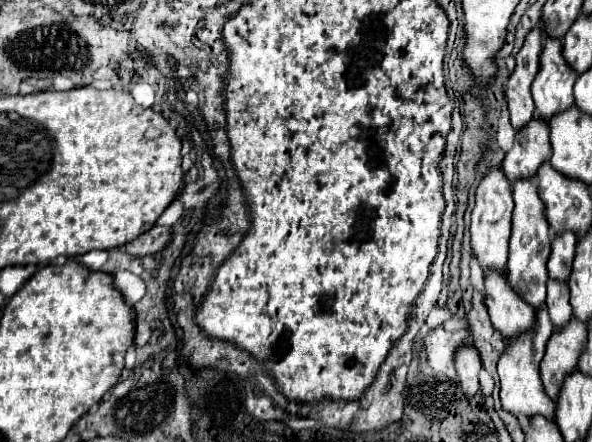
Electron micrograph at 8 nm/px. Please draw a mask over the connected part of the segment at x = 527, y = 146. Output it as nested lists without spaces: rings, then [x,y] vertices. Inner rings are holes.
[[[532,116],[530,120],[532,122],[516,132],[514,146],[502,162],[502,170],[510,182],[534,176],[540,164],[552,154],[548,122],[538,116]]]

